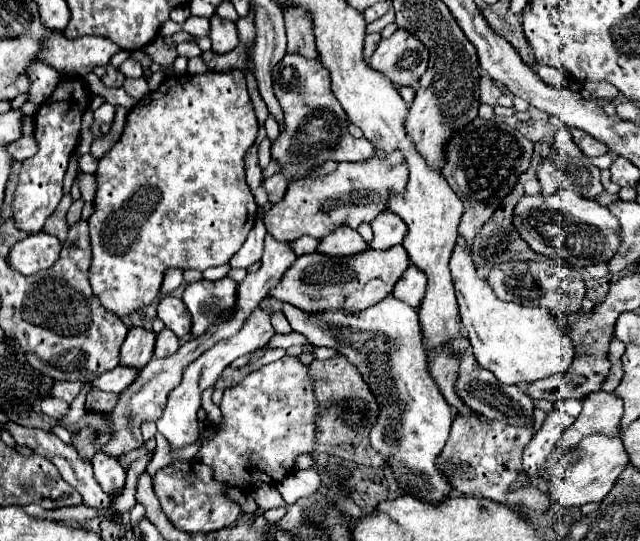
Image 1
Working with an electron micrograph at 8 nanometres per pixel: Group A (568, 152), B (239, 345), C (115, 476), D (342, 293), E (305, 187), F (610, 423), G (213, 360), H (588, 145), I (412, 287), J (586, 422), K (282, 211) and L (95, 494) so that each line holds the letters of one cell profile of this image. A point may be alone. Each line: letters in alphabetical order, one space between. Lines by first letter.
A
B G
C
D
E K
F J
H
I
L

